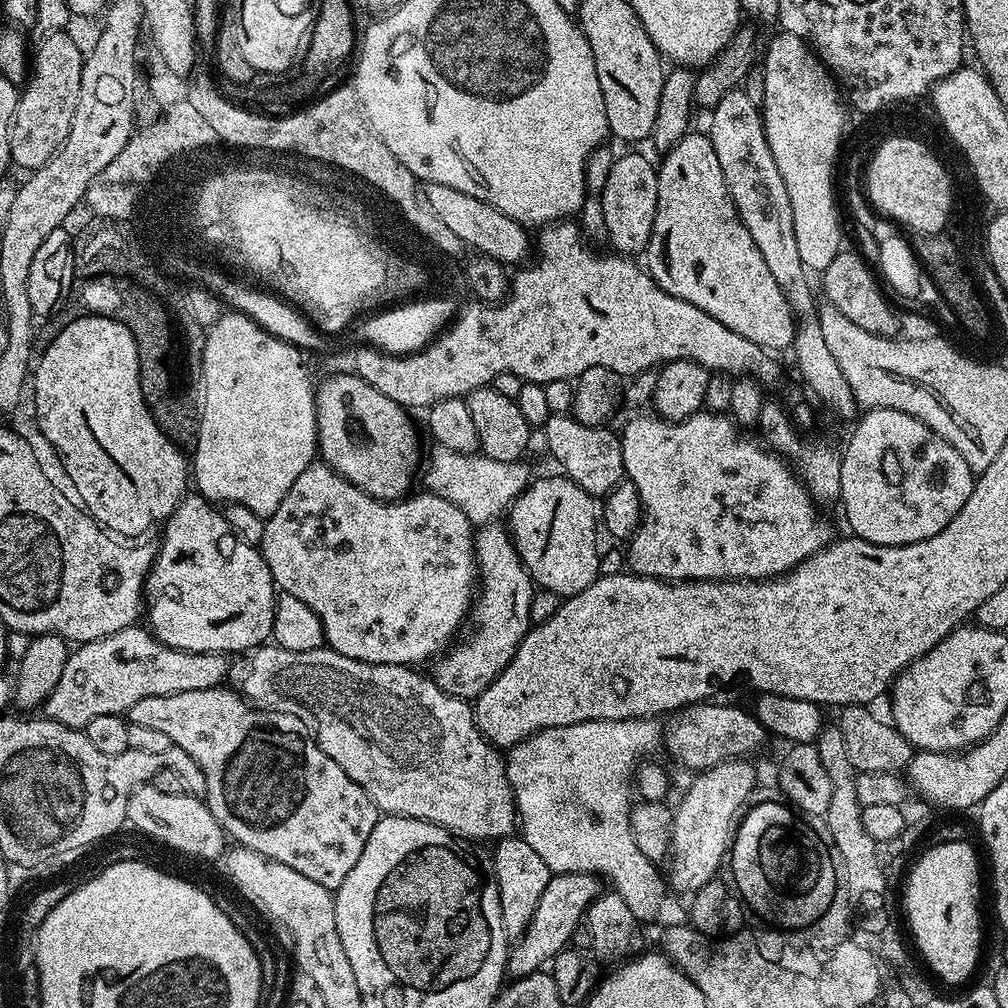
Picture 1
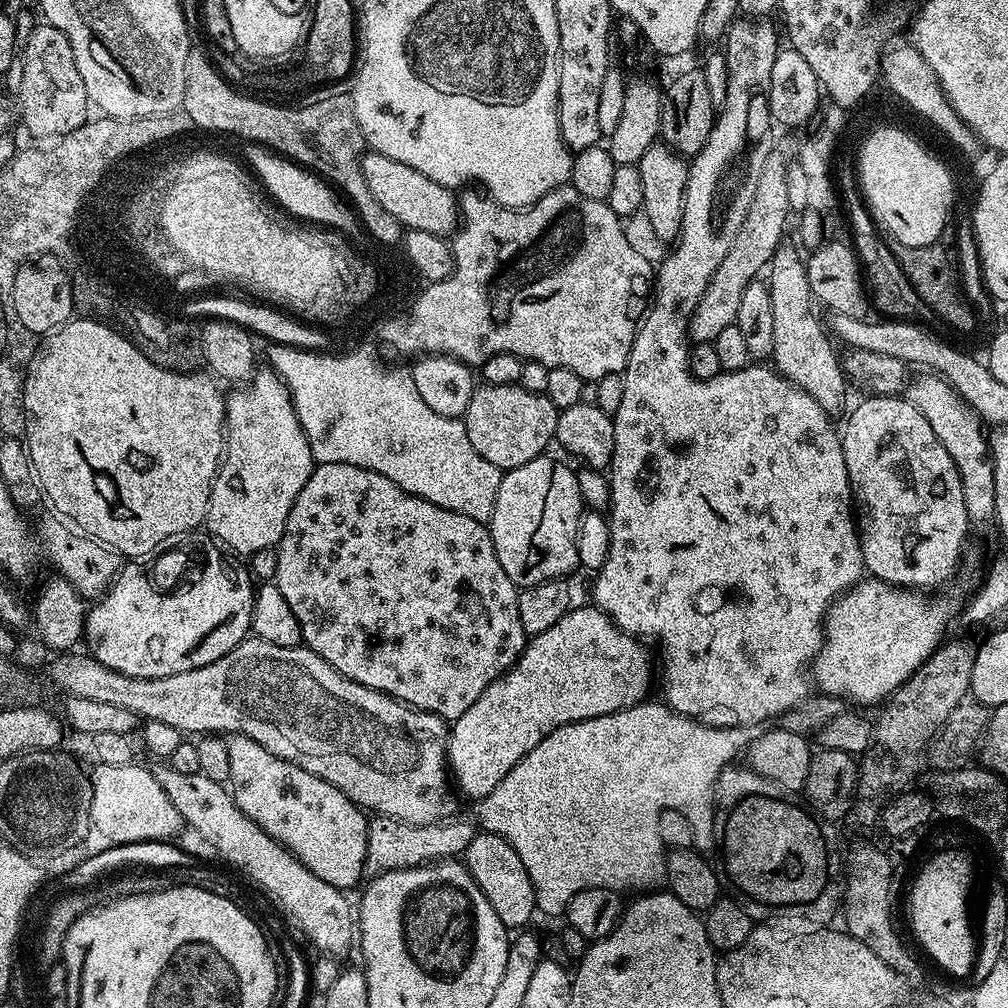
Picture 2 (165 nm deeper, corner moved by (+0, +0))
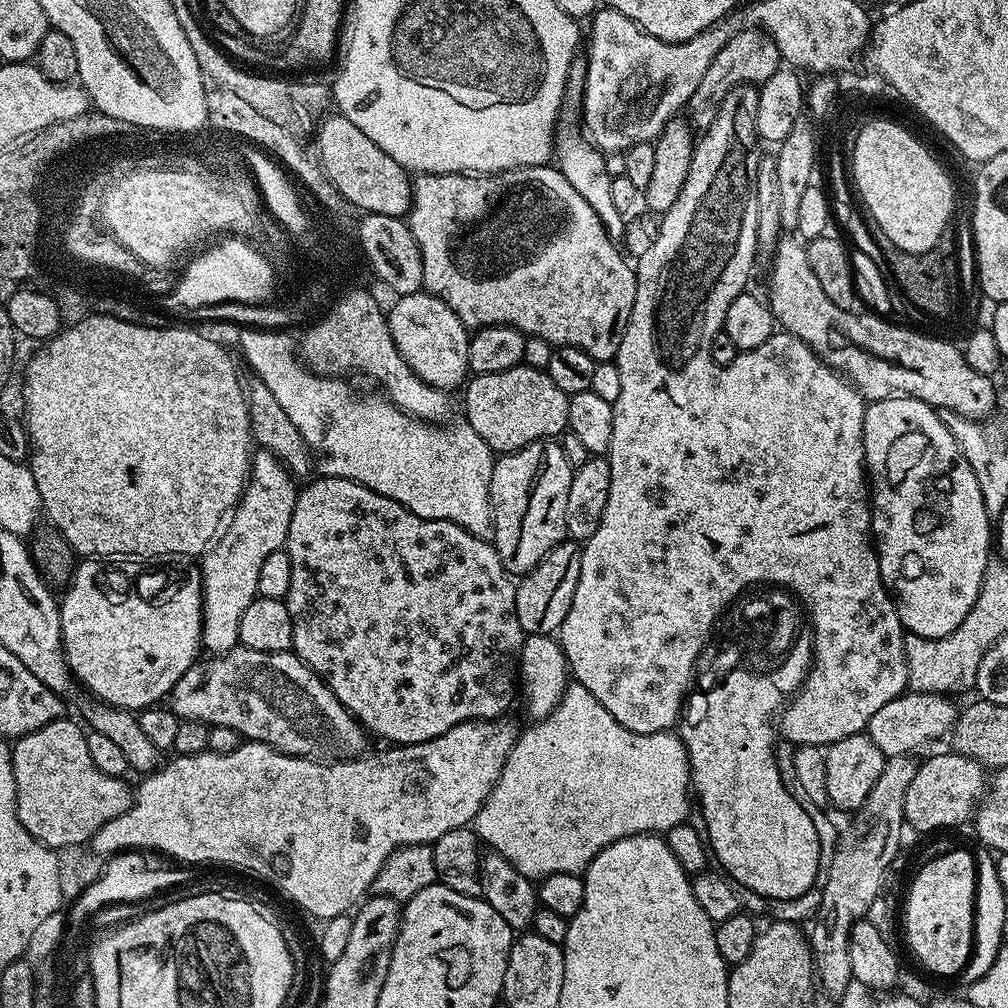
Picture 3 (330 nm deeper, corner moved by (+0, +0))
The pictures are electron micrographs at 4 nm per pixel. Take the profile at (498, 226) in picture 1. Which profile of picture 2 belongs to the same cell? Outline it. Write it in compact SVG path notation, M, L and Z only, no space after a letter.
M365 151L360 158L362 176L366 178L366 186L370 186L370 194L378 198L378 202L405 229L413 232L425 232L445 238L455 233L460 222L460 205L455 191L414 170L414 166L402 166L402 162L394 162L394 158L386 158L386 154Z

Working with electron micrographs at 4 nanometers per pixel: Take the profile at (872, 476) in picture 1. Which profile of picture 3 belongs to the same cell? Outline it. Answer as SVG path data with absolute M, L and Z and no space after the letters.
M895 396L885 400L871 401L864 409L864 467L870 481L870 503L872 506L872 538L880 567L880 580L888 589L896 602L896 613L905 633L922 638L946 638L962 626L962 618L970 614L974 602L980 593L984 575L990 563L988 551L994 548L994 524L986 514L986 504L982 502L982 490L978 487L978 478L974 478L974 470L970 470L970 462L958 450L958 442L954 442L954 434L946 430L946 422L942 422L940 412L926 402L909 396Z

